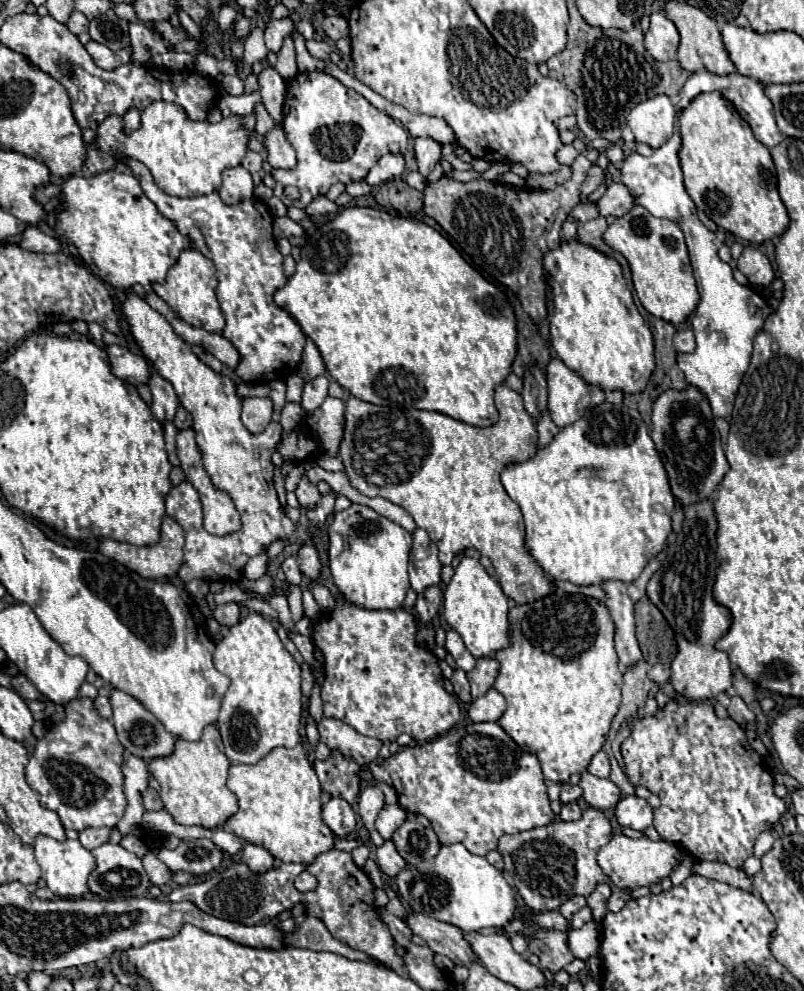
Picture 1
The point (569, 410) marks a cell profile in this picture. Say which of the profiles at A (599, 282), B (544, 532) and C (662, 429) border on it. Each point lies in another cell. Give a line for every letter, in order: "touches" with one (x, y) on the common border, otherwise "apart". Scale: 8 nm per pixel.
A: touches (578, 373)
B: touches (575, 421)
C: apart

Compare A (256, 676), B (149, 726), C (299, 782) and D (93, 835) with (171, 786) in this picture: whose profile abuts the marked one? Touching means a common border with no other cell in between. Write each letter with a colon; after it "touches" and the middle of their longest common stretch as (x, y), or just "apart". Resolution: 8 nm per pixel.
A: touches (223, 744)
B: touches (165, 755)
C: touches (234, 793)
D: apart

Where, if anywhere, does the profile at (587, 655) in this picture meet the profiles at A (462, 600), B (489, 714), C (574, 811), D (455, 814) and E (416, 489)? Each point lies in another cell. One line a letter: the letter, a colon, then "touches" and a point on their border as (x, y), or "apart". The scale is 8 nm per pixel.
A: touches (508, 633)
B: touches (504, 699)
C: apart
D: touches (523, 749)
E: touches (537, 599)

